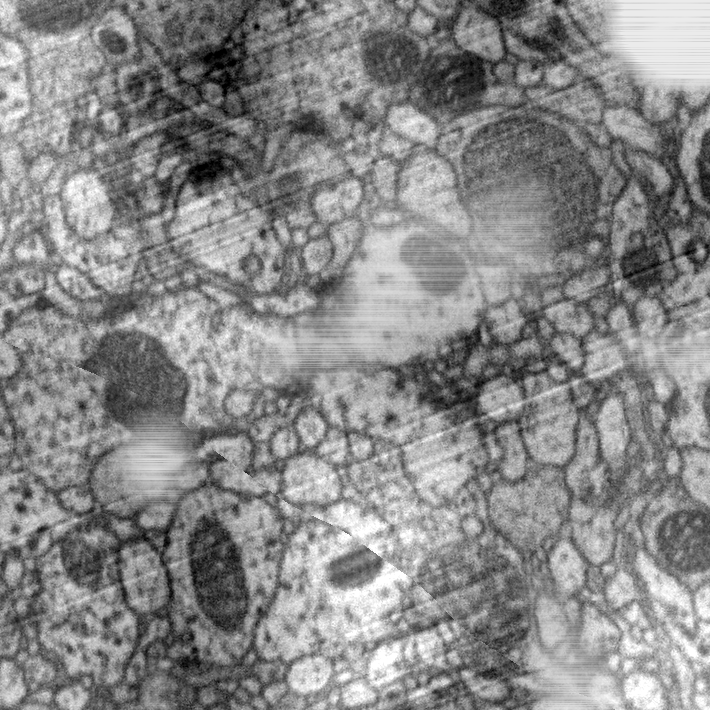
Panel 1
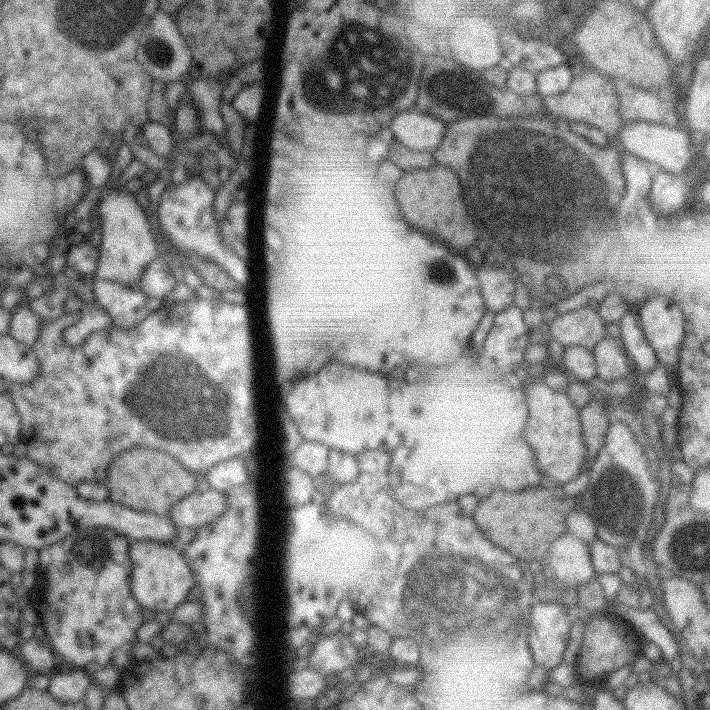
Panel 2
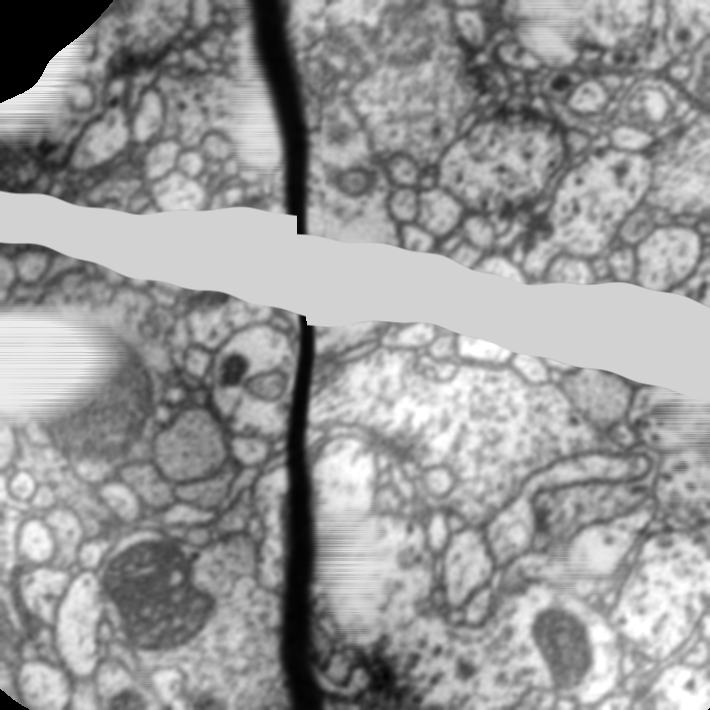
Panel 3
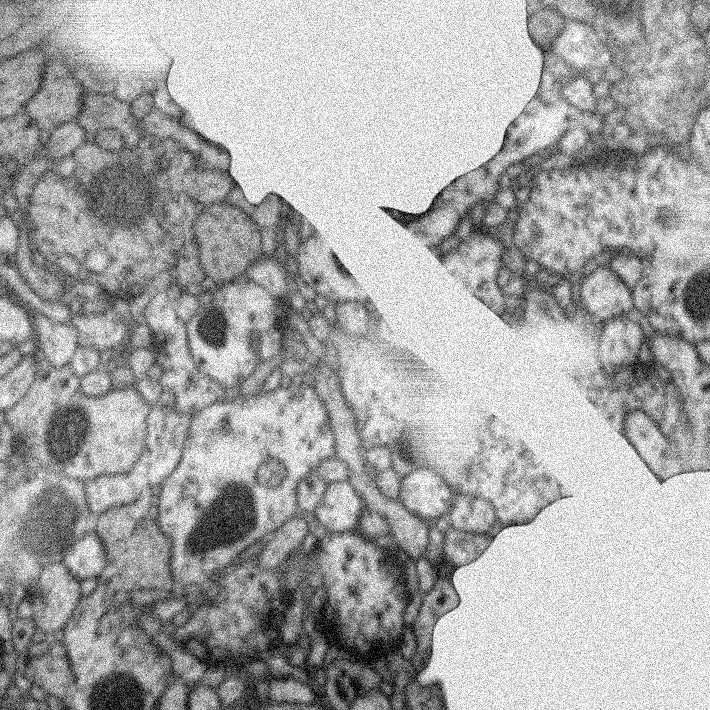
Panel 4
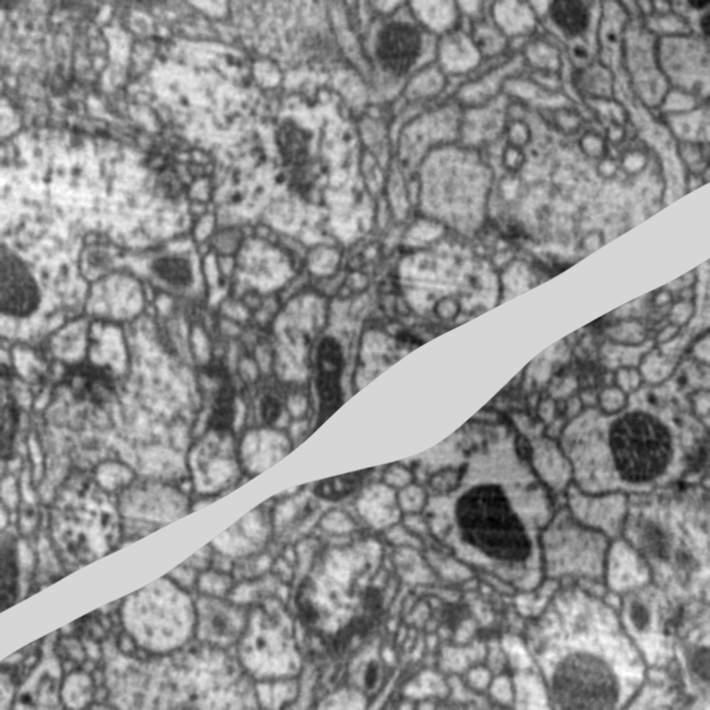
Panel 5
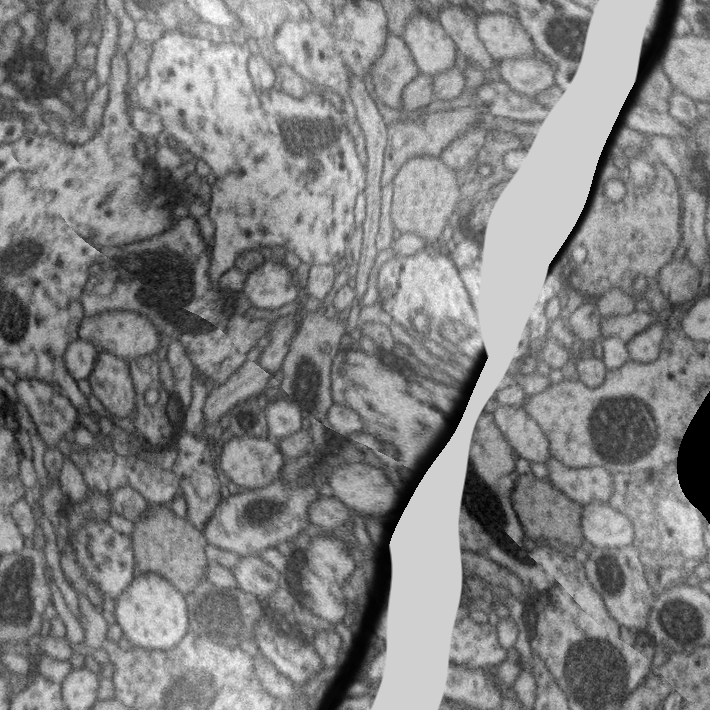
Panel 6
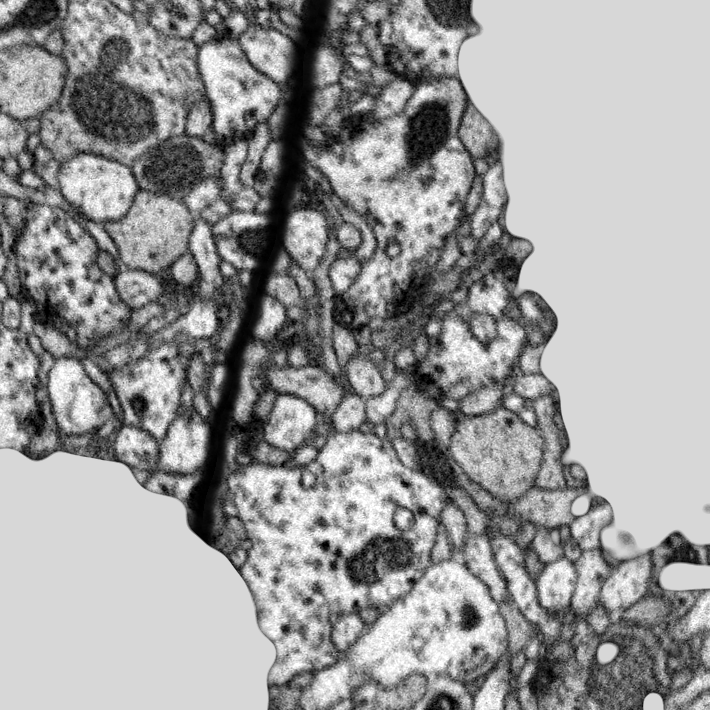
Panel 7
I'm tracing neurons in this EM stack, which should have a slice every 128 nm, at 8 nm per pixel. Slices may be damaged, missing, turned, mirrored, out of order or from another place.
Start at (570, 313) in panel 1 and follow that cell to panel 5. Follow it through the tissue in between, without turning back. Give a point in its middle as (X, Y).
(615, 356)

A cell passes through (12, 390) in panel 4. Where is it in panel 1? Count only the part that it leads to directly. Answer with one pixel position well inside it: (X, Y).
(620, 321)

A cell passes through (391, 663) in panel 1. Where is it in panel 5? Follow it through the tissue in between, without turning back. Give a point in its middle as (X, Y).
(430, 684)

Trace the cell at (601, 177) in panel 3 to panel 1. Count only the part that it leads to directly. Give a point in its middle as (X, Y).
(224, 552)

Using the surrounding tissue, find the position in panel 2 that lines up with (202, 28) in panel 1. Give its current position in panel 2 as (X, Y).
(244, 37)

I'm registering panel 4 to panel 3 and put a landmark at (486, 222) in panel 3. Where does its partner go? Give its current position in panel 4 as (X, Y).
(389, 532)

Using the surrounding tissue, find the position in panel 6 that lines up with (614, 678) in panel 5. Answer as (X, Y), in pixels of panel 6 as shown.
(619, 660)

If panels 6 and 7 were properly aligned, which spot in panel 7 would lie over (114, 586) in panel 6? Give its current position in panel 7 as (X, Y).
(71, 225)

